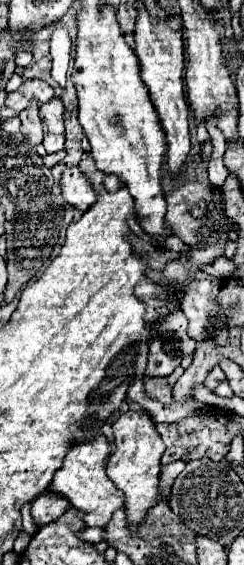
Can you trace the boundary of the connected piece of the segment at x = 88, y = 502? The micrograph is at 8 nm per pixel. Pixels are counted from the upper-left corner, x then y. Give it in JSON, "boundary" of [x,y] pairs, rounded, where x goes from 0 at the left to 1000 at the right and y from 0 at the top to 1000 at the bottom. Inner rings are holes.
{"boundary":[[[393,766],[352,781],[303,781],[295,795],[262,809],[262,823],[230,834],[205,862],[189,865],[197,873],[270,880],[311,904],[344,904],[336,922],[361,933],[434,933],[459,908],[492,901],[508,890],[508,880],[500,880],[508,873],[492,873],[492,865],[475,865],[434,841],[443,802],[451,802],[451,784],[418,766]]]}

